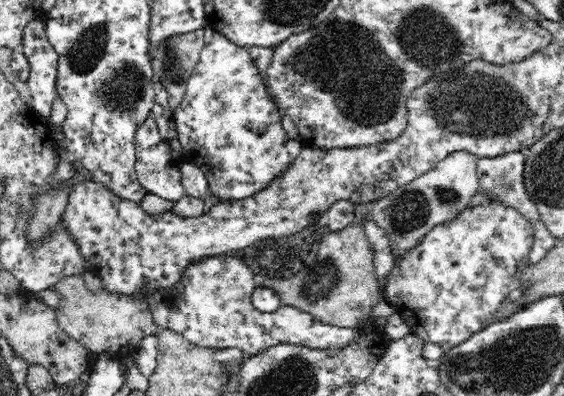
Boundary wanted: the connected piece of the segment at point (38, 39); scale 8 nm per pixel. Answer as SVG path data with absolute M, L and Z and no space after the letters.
M43 17L31 21L26 27L21 48L31 68L27 80L31 107L38 115L48 119L58 93L59 54L48 41Z

